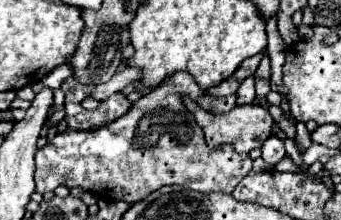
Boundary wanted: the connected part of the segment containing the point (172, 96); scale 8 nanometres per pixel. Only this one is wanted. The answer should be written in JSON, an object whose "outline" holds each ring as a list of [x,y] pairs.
{"outline":[[[264,51],[244,59],[230,79],[208,91],[202,91],[192,75],[180,71],[160,87],[142,95],[130,105],[128,113],[116,121],[90,131],[66,129],[58,133],[52,143],[36,151],[36,191],[54,191],[58,185],[70,189],[82,187],[100,195],[100,199],[126,203],[138,203],[162,185],[198,185],[200,193],[232,193],[250,173],[252,159],[236,153],[232,147],[224,147],[222,151],[210,149],[194,115],[184,109],[184,97],[192,97],[192,93],[196,93],[196,99],[204,93],[234,95],[240,83],[256,73],[262,57]]]}

